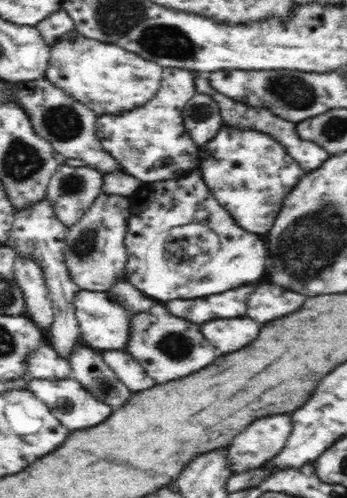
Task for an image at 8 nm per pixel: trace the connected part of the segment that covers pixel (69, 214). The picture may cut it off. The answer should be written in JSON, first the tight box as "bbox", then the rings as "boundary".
{"bbox":[45,165,103,227],"boundary":[[[59,165],[47,185],[45,199],[56,218],[70,227],[95,202],[102,186],[103,175],[94,168]]]}

